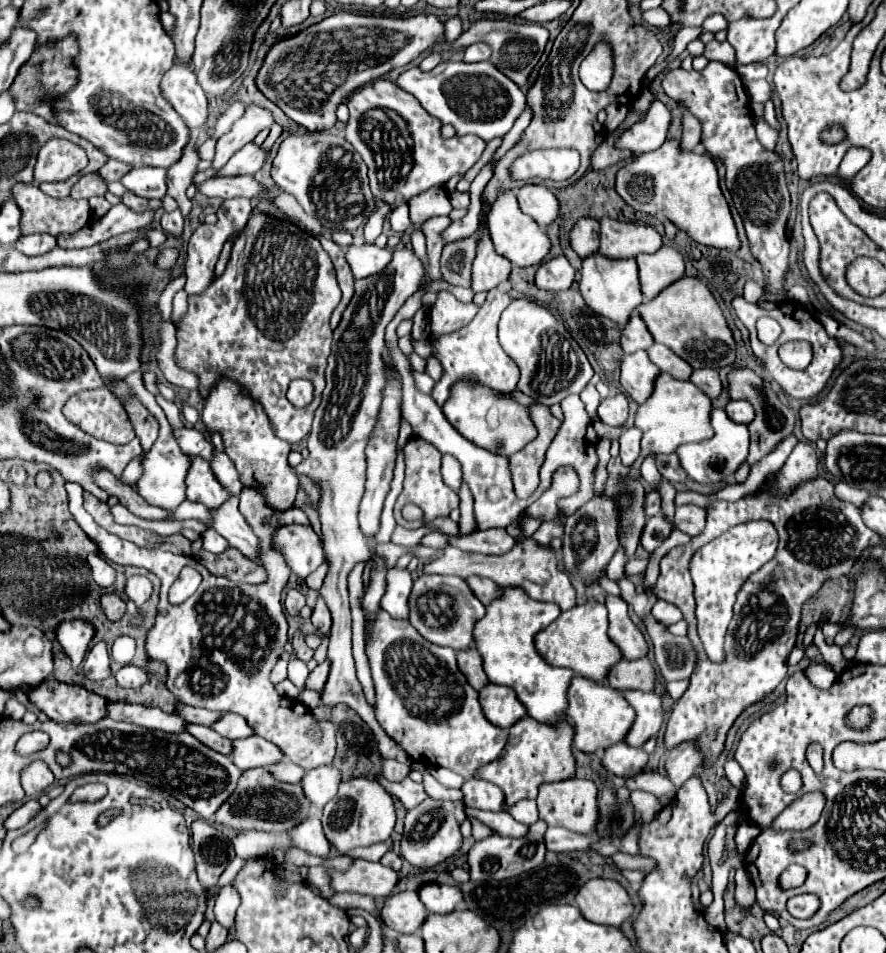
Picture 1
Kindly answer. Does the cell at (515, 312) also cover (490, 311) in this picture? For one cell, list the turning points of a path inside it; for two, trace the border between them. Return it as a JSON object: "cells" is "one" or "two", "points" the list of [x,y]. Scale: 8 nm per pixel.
{"cells":"two","points":[[513,297],[509,306],[501,314],[498,323],[498,339],[507,356],[519,367],[520,378],[516,389]]}

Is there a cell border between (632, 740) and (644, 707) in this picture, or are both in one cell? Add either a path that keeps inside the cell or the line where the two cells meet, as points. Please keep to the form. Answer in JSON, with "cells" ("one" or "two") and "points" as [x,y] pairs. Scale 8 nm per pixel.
{"cells":"one","points":[[640,724]]}

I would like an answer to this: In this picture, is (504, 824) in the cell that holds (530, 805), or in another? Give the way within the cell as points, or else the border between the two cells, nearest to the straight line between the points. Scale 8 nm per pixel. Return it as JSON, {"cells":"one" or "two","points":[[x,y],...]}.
{"cells":"two","points":[[507,809],[508,813],[511,814],[511,816],[515,818],[517,822],[522,822],[524,825],[529,825],[530,827]]}

